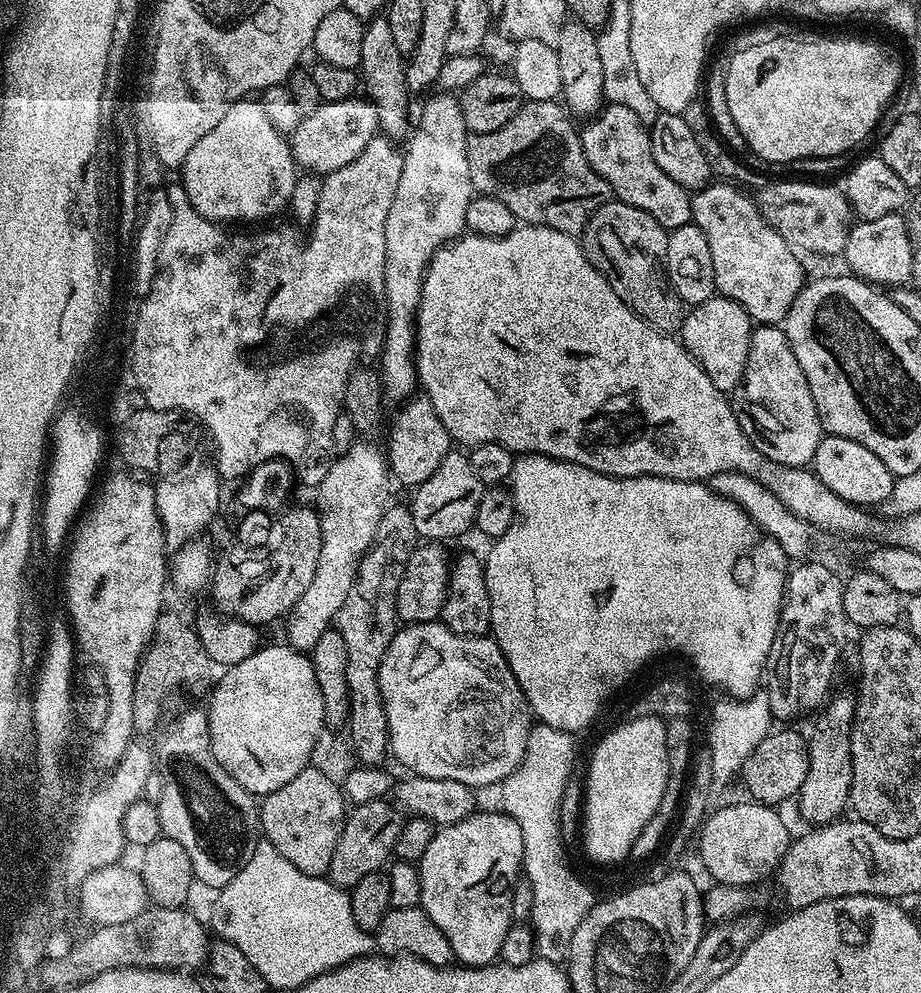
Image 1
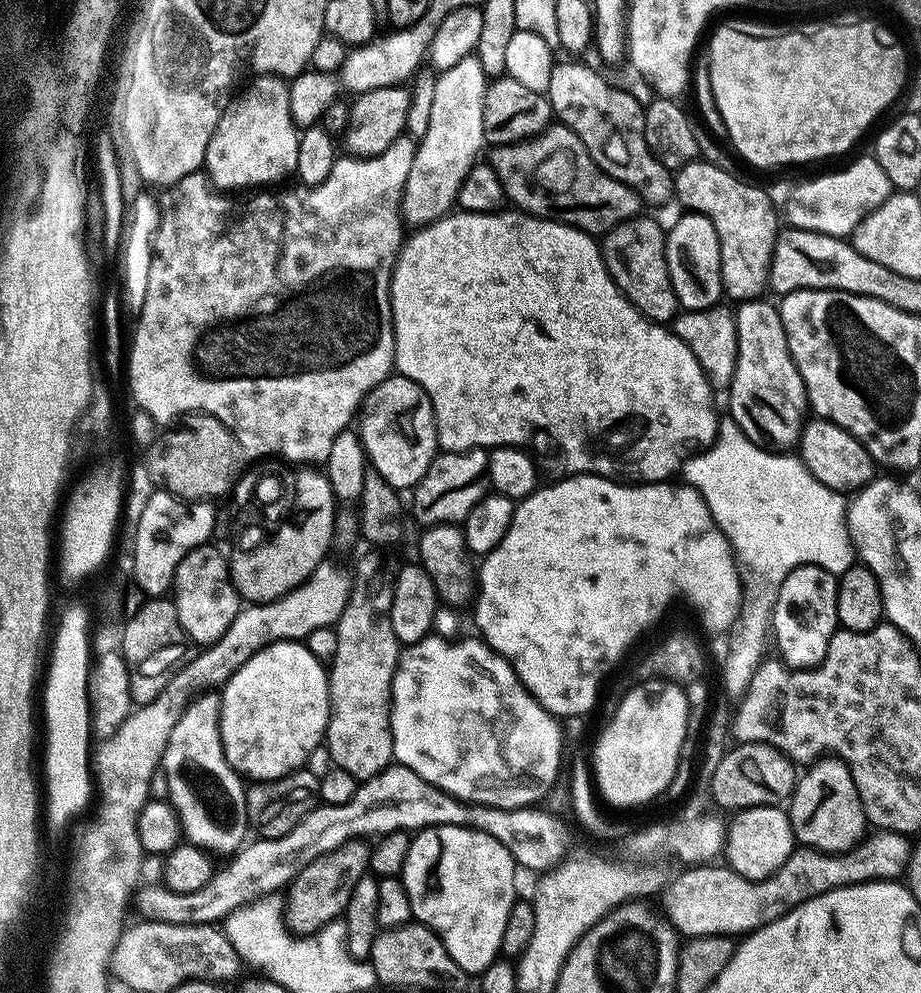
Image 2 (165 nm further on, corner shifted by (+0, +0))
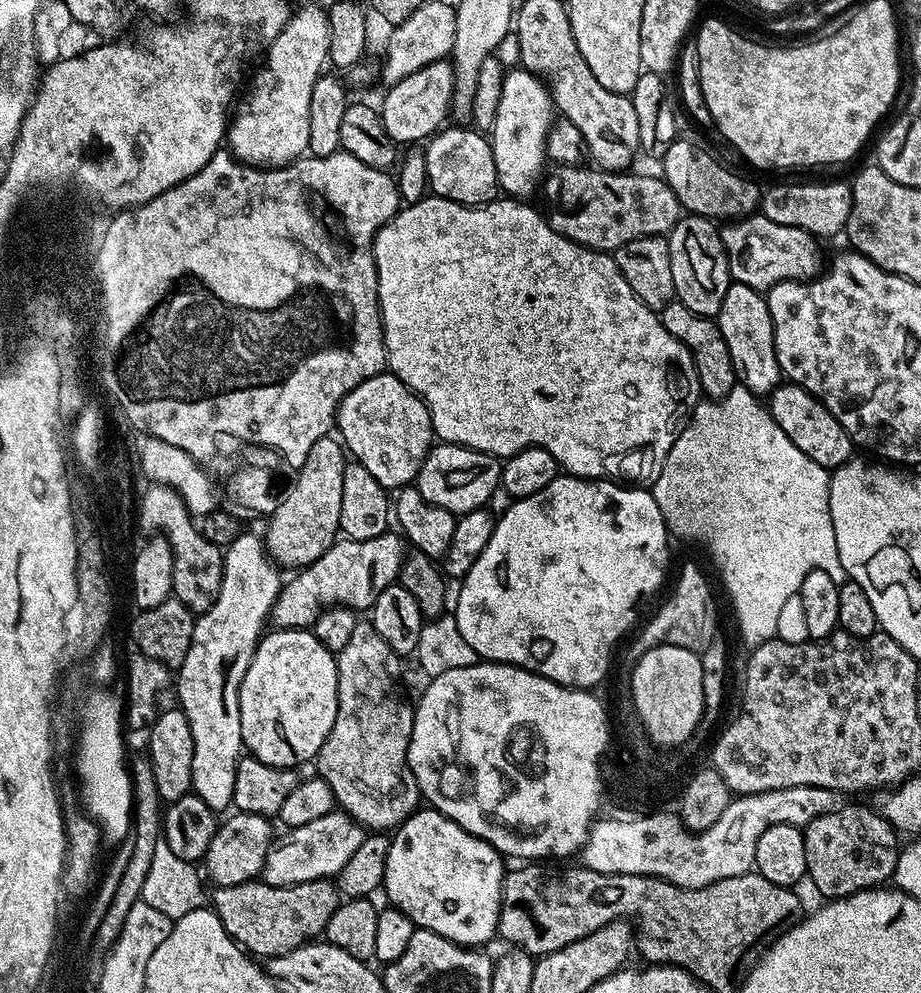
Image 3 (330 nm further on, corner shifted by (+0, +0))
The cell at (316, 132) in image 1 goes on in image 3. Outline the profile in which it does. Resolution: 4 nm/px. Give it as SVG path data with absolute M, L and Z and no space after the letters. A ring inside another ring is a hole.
M451 59L430 62L422 66L422 70L414 70L414 74L391 85L387 91L388 93L384 96L384 105L379 105L378 108L386 134L396 146L419 145L441 131L445 127L444 119L447 118L448 112L453 111L454 70Z

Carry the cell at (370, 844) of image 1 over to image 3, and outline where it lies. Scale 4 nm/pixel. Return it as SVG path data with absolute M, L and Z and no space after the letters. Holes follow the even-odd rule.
M331 879L311 880L290 886L270 886L248 880L238 886L216 886L210 892L210 907L230 938L256 958L281 956L315 941L340 903L341 893Z

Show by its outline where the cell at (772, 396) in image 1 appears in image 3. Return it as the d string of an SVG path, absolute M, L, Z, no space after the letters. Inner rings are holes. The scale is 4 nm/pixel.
M729 284L726 298L722 298L718 323L722 338L726 342L726 350L730 350L730 358L734 362L737 381L755 396L767 397L777 384L781 383L782 373L765 293L745 284Z

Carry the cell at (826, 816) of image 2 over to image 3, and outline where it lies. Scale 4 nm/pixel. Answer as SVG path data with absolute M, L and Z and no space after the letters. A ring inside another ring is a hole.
M837 807L835 812L814 818L804 825L806 876L824 898L843 898L868 888L879 888L893 879L896 870L897 829L879 811L868 808Z

